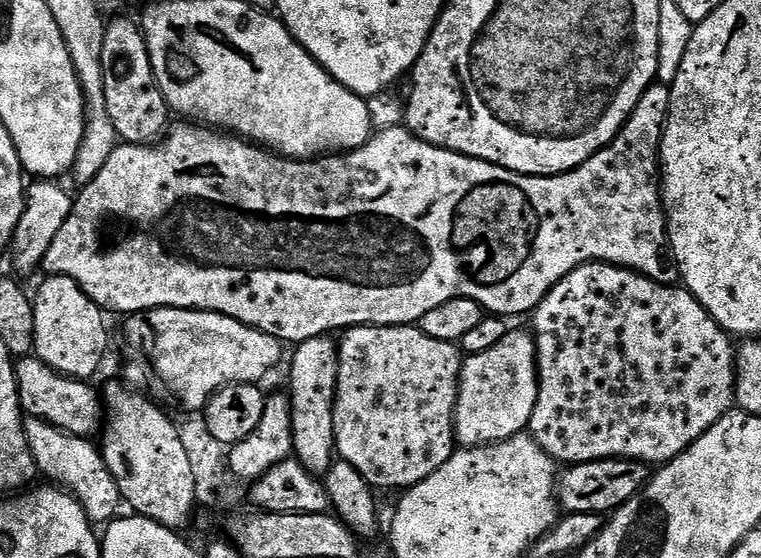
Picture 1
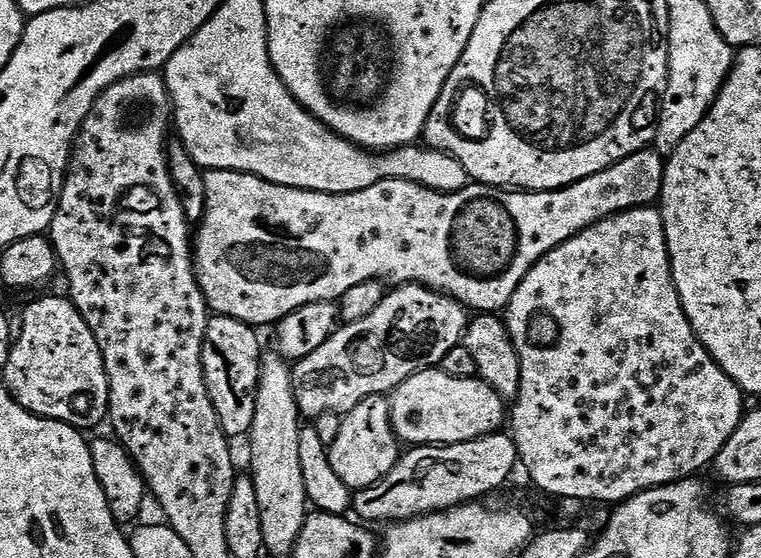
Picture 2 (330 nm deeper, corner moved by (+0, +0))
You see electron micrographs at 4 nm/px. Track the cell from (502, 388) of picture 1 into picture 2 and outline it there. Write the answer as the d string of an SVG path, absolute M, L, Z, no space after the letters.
M439 367L422 370L393 388L390 407L396 438L408 446L470 442L499 432L506 424L506 402L488 383L479 378L450 378Z

